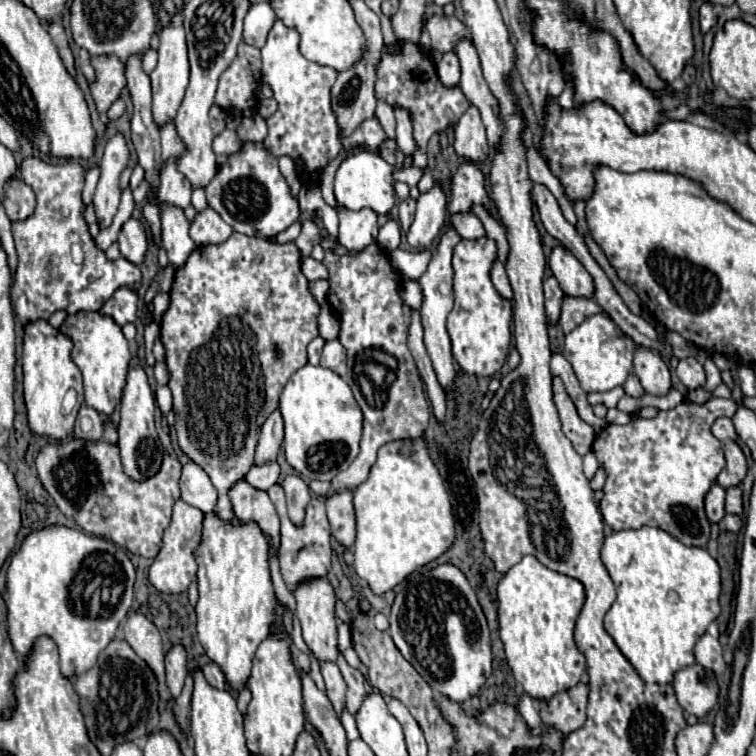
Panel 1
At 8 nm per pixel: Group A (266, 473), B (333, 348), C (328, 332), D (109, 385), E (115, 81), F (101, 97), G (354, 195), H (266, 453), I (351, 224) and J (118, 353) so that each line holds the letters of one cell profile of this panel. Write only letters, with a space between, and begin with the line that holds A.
A
B
C
D J
E F
G
H
I

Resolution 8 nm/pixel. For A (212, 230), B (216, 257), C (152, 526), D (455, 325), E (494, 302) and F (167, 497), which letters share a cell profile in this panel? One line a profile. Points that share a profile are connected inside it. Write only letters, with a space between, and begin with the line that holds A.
A
B
C F
D E

